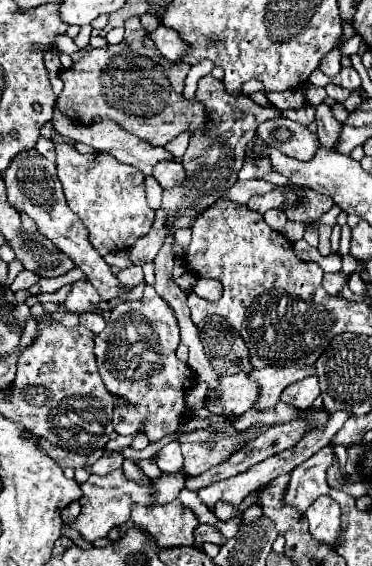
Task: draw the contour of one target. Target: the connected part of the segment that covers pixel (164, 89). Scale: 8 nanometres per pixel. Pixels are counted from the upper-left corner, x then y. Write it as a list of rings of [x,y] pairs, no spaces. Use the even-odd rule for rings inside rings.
[[[129,17],[125,21],[125,39],[121,43],[91,49],[79,61],[73,61],[71,69],[61,69],[65,87],[55,99],[55,109],[79,125],[109,117],[121,129],[151,145],[167,145],[179,133],[187,129],[195,133],[207,121],[199,101],[187,103],[183,99],[183,79],[187,73],[187,63],[171,63],[163,59],[155,51],[141,19]]]

